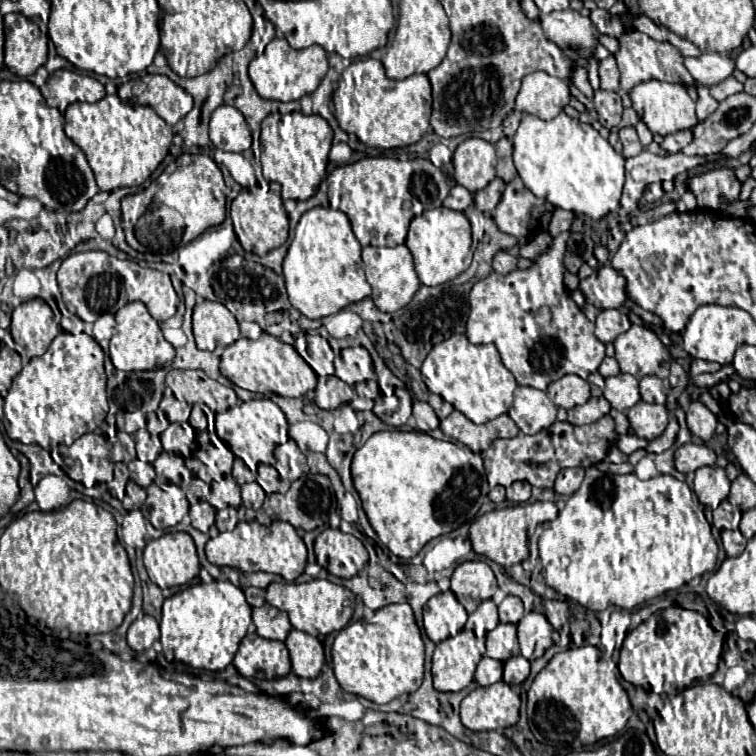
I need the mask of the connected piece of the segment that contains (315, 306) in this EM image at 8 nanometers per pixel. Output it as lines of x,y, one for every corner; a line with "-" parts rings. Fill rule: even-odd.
313,207
301,215
283,261
283,277
291,305
309,319
333,315
373,293
365,281
361,245
353,235
347,215
339,209

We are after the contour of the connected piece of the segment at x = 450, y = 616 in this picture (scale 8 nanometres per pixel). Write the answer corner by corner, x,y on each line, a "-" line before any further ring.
445,591
439,593
435,597
431,597
423,609
423,627
427,637
433,643
439,643
447,637
451,637
455,631
451,629
457,621
457,629
463,629
465,621
467,621
467,611
465,607
455,599
453,591

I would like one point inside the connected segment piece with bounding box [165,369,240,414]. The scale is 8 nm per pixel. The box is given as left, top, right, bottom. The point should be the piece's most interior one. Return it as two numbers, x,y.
193,386

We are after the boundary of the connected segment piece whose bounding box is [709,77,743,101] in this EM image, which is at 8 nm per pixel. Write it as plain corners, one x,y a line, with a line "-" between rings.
729,77
729,79
725,79
723,83
713,85
709,91
711,91
711,95
713,95
717,101
723,101
723,99
735,95
735,93
741,93
741,91
743,91
743,83
739,83
735,77

